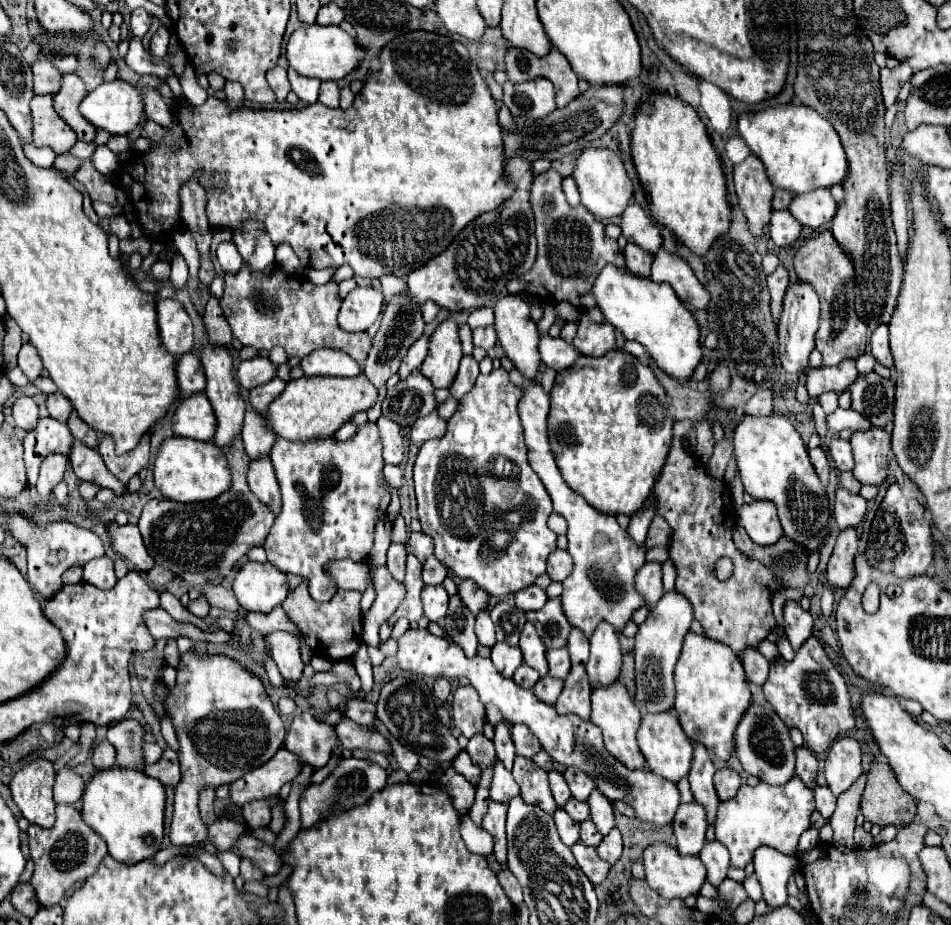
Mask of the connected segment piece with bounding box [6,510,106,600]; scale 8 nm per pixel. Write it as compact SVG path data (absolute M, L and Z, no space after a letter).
M8 510L6 514L6 532L10 532L22 546L28 550L28 582L34 586L34 590L47 600L51 599L62 588L62 572L68 570L74 564L86 564L94 558L100 558L106 554L102 540L88 528L76 526L70 520L56 520L50 524L34 524L28 518L22 516L20 510Z

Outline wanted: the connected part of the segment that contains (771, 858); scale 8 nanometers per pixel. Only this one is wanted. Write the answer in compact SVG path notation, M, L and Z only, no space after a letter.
M760 846L754 856L754 868L756 878L760 880L764 900L768 906L778 908L788 902L788 880L798 868L798 862L794 856L784 856L778 850L772 850L770 846Z

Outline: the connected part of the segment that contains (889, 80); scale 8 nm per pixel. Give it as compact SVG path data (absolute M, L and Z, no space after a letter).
M900 64L896 68L882 68L880 70L880 82L882 82L882 96L884 96L884 104L892 106L896 102L896 96L902 88L902 84L912 76L910 66Z

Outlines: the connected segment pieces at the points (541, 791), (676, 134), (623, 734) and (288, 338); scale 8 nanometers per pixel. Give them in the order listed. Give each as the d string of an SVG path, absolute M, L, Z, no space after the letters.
M518 756L514 760L514 770L512 772L514 772L514 778L516 778L518 786L522 788L524 802L540 806L546 814L552 816L558 806L556 806L556 802L552 798L546 770L536 766L530 758Z
M664 92L654 96L648 110L636 110L632 130L632 158L642 188L644 192L648 192L652 216L664 226L668 226L674 236L678 236L690 250L696 250L696 254L704 254L704 250L708 250L708 246L712 246L712 242L720 234L728 232L730 206L726 200L726 180L722 164L708 138L704 122L698 118L696 110L690 104Z
M614 682L612 686L608 686L608 690L592 690L592 718L590 720L596 726L600 726L602 736L604 736L604 748L616 760L620 760L628 770L646 768L644 754L636 742L636 732L642 722L642 714L638 710L638 706L634 704L632 696L628 694L628 690L620 682Z
M246 262L236 274L224 276L224 280L226 286L220 298L220 306L234 338L244 346L254 346L262 352L272 350L272 346L282 346L290 356L300 358L324 346L340 348L356 358L356 362L364 362L368 356L372 338L366 332L344 332L336 322L336 314L342 302L338 296L336 280L330 280L324 286L316 286L306 276L294 276L282 268L272 268L270 274L268 270L256 272Z

